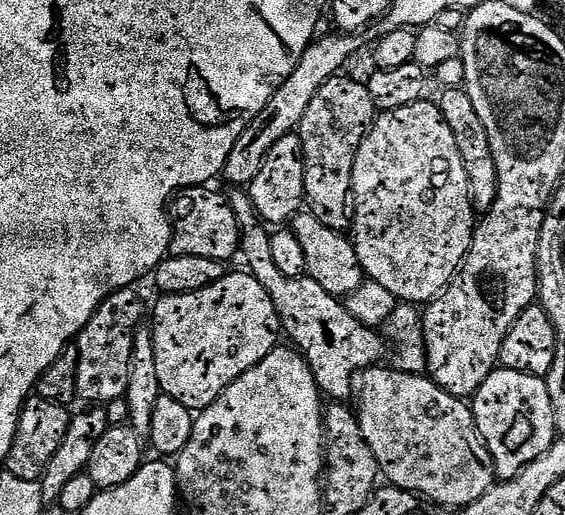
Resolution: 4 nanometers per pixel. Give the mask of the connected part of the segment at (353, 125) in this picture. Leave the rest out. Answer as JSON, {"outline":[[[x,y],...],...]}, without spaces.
{"outline":[[[335,76],[318,91],[305,114],[306,138],[311,142],[306,150],[306,193],[308,206],[328,224],[349,227],[356,218],[356,171],[358,156],[370,139],[374,125],[382,117],[383,105],[373,89],[365,90],[350,78]]]}

